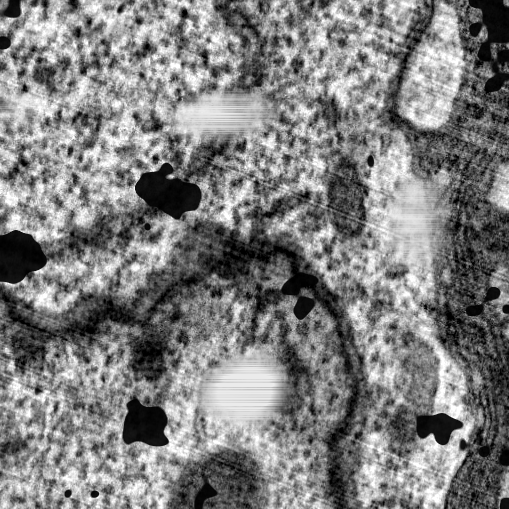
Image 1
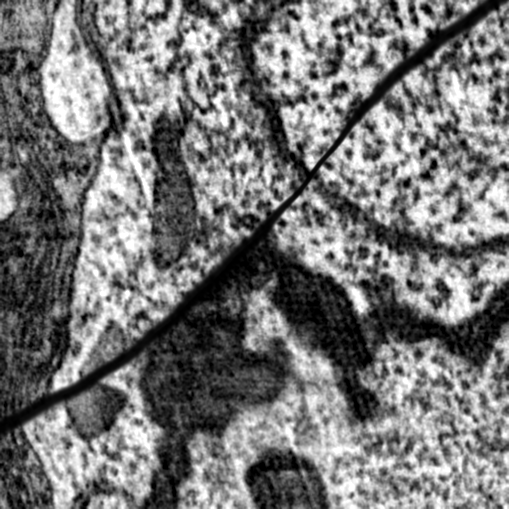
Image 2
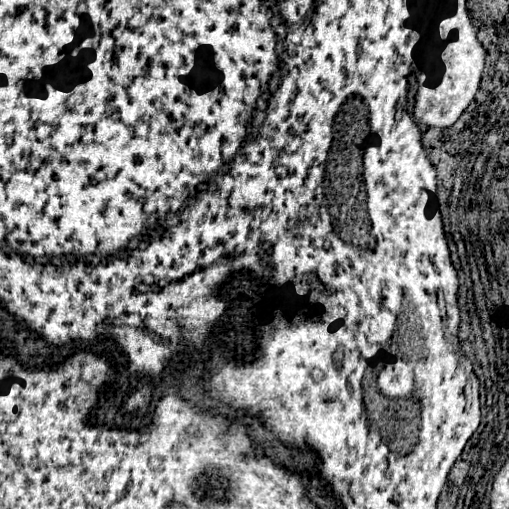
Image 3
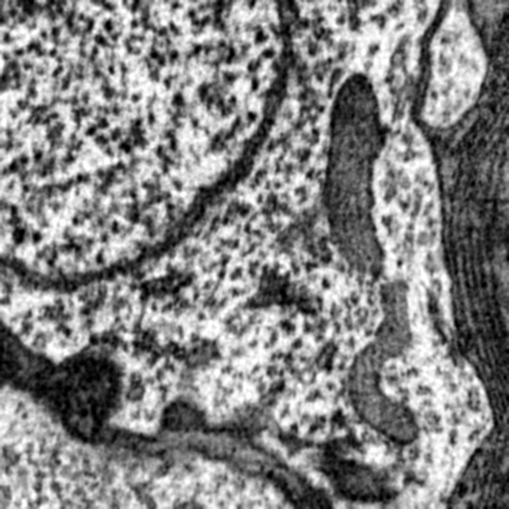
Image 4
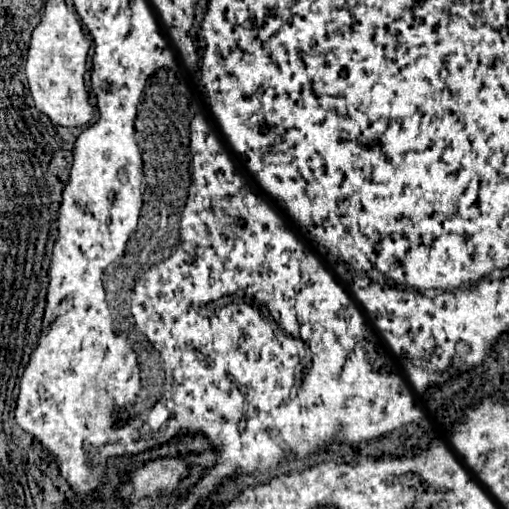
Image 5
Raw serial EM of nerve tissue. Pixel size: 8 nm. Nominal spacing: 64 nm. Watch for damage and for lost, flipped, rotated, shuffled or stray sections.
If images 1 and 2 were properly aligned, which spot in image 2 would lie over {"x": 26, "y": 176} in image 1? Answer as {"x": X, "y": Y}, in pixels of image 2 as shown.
{"x": 476, "y": 169}

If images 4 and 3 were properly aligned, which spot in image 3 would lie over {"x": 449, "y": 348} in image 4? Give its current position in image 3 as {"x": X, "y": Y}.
{"x": 456, "y": 343}

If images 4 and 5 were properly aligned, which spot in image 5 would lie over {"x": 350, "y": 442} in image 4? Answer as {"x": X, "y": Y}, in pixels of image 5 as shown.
{"x": 164, "y": 438}

